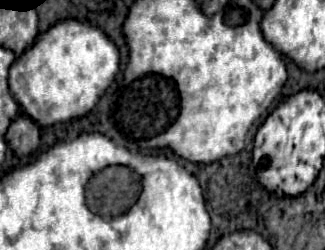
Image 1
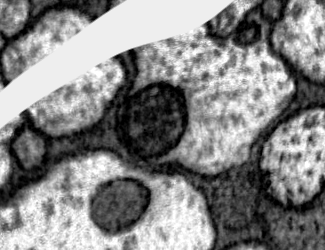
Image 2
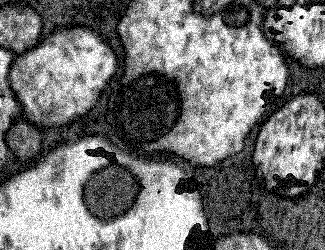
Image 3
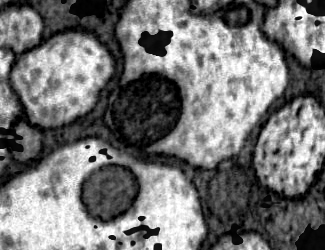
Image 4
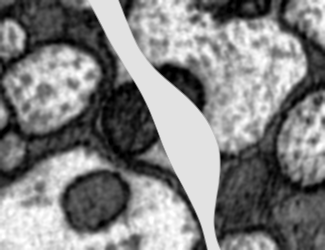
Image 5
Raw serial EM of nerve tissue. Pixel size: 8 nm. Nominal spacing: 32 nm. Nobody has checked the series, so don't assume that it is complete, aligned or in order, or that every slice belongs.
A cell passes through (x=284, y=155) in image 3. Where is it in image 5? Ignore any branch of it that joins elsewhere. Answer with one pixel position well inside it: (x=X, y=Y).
(x=314, y=135)

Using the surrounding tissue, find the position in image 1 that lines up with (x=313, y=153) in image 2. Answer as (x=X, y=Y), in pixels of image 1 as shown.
(x=308, y=144)

